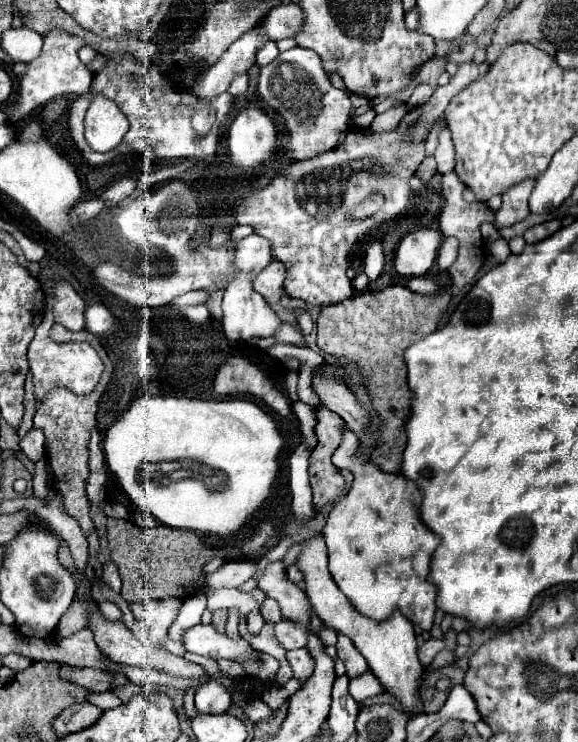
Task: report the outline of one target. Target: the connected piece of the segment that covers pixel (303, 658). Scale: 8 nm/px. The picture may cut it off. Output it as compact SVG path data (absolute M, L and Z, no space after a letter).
M299 648L299 650L289 650L287 652L287 660L293 668L293 674L295 678L299 680L307 680L311 674L313 674L313 666L315 666L315 660L309 656L309 650L305 648Z

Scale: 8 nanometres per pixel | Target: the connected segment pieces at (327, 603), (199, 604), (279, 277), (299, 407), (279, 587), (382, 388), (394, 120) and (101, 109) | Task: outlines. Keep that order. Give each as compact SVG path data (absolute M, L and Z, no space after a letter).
M311 534L305 542L303 554L297 560L299 568L305 572L305 592L317 612L317 616L323 620L327 628L333 628L335 632L347 634L351 642L355 642L357 650L365 656L369 670L375 674L375 678L381 682L385 692L395 696L409 712L417 710L419 704L419 688L423 678L423 666L417 656L417 640L413 632L413 624L403 618L399 612L395 612L387 622L375 622L363 614L359 614L353 604L347 600L347 596L337 588L335 580L331 578L327 570L327 548L321 534Z
M187 598L179 616L175 618L175 622L171 624L169 628L169 636L175 640L175 642L181 642L181 636L187 628L195 626L201 622L201 614L205 610L205 598Z
M273 260L253 282L253 288L269 302L279 302L283 294L283 282L285 282L285 266L279 264L279 260Z
M295 402L293 404L293 410L295 410L295 414L297 414L299 422L301 422L303 436L309 440L309 446L315 448L315 444L317 444L317 436L313 432L313 428L315 428L315 408L313 406L307 406L303 402Z
M273 562L267 570L259 576L259 590L265 592L267 598L279 602L283 618L301 622L309 626L309 610L307 610L307 596L305 592L287 578L287 570L283 562Z
M393 284L387 286L385 290L369 290L357 298L347 298L339 304L331 304L331 306L323 306L321 314L317 318L317 346L323 352L329 352L337 358L347 358L353 360L357 368L361 368L365 372L365 376L369 378L369 396L373 400L373 414L375 418L381 420L381 438L377 448L371 454L371 460L375 464L379 464L381 470L385 472L399 472L401 470L401 462L403 462L403 450L405 450L405 424L409 418L409 402L411 402L411 394L409 394L409 386L407 386L407 366L403 360L403 352L423 340L425 336L429 336L431 332L437 330L437 324L441 320L441 316L445 314L447 306L449 306L449 296L443 292L431 294L431 296L423 296L423 294L415 294L411 290L407 290L405 286Z
M401 102L389 110L385 110L383 114L375 116L375 120L371 122L371 126L367 128L373 134L381 134L381 132L391 132L397 128L397 124L401 122L401 118L407 114L407 104Z
M91 94L91 106L84 124L85 138L97 152L113 150L129 128L129 122L117 104L101 94Z

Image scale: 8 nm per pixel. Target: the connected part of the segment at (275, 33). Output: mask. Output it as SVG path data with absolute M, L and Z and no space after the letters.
M279 4L267 14L261 26L271 40L295 38L299 26L303 26L303 10L299 4Z

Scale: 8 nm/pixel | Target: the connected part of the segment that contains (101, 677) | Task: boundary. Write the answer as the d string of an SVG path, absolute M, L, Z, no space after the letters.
M61 664L61 676L75 684L81 684L93 692L105 692L110 690L113 685L112 674L103 673L97 668L71 668L67 664Z

